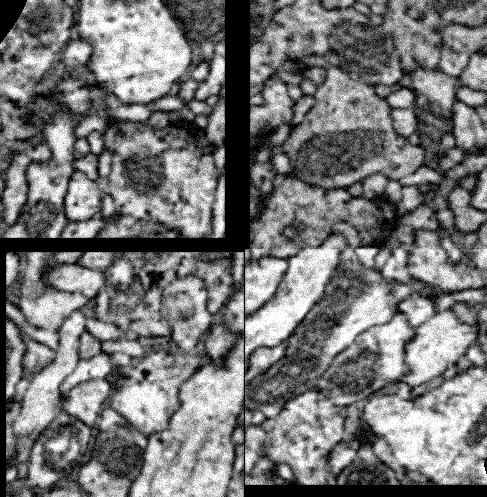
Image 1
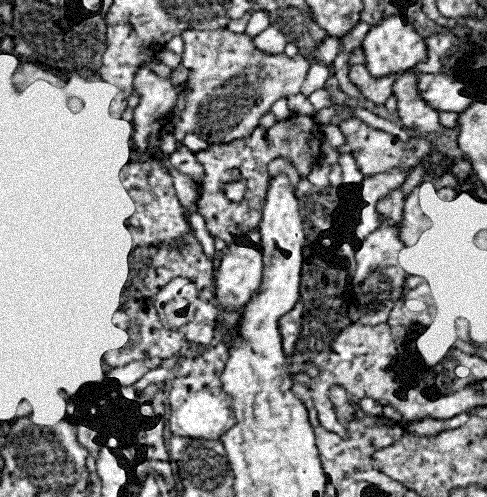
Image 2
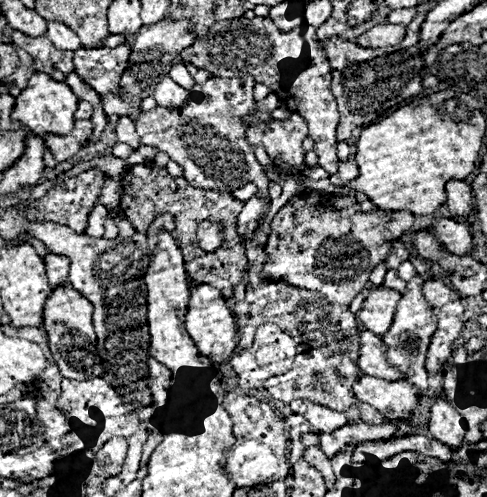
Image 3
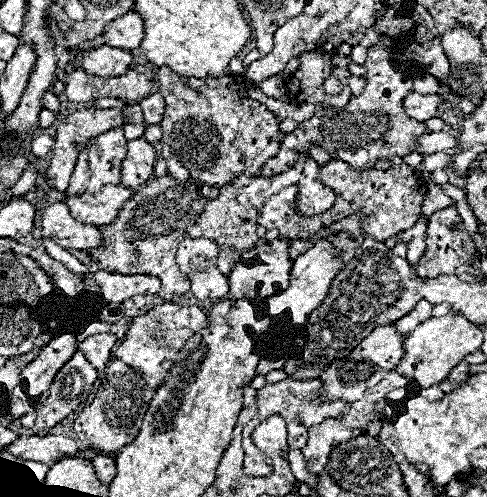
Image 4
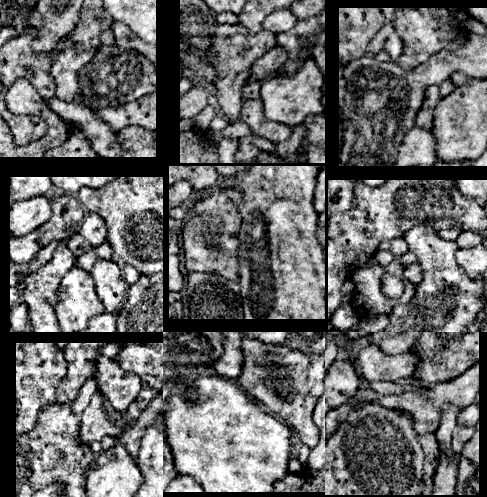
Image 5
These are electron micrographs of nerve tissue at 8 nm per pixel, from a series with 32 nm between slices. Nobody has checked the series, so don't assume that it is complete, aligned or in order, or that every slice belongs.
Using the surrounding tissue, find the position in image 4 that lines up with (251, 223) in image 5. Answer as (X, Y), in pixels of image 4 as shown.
(195, 348)

